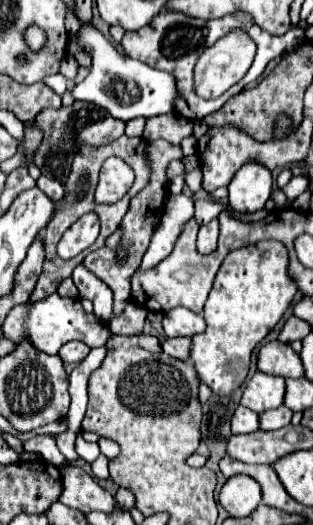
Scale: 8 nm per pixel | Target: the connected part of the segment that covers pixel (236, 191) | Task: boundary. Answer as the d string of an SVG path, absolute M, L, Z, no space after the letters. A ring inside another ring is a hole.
M250 162L248 166L242 166L236 172L228 190L230 190L230 206L236 212L252 214L262 210L264 204L268 202L272 192L272 176L268 168Z

